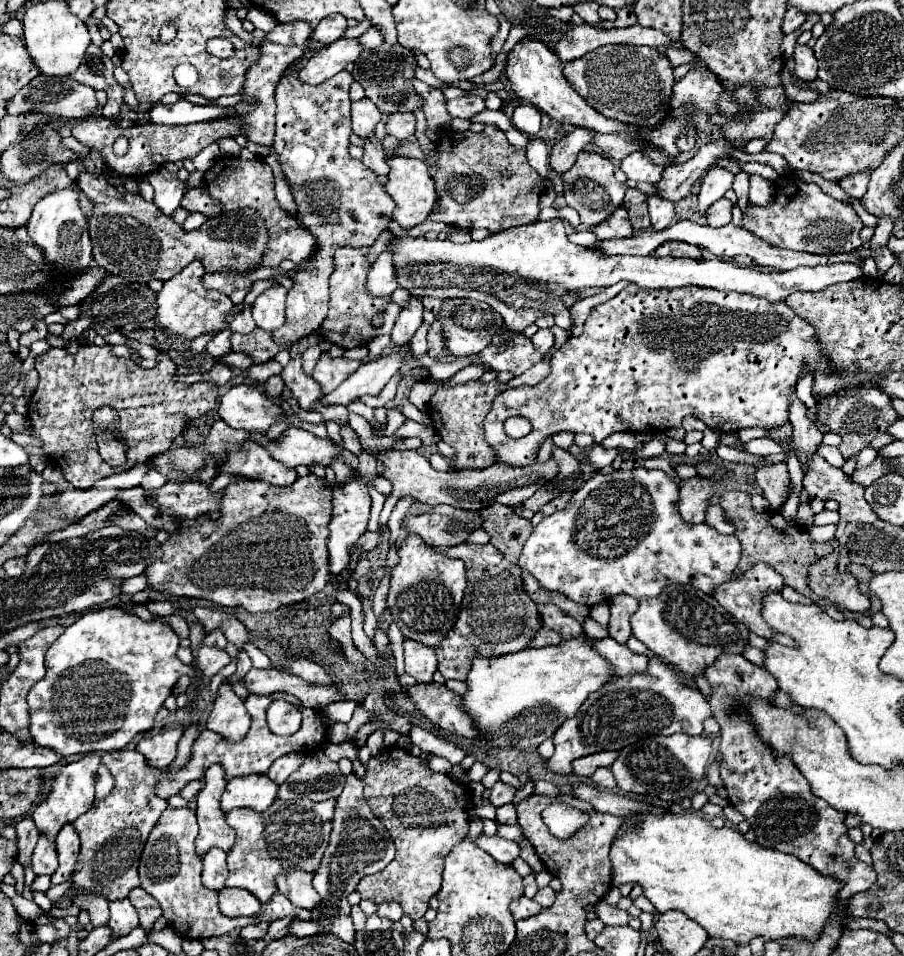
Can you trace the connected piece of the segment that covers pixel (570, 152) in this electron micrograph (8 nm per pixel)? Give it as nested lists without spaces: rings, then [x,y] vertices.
[[[576,128],[574,132],[570,132],[568,136],[564,136],[550,152],[550,166],[552,166],[552,172],[554,174],[564,174],[568,172],[574,162],[576,162],[576,156],[578,152],[584,150],[586,144],[592,144],[592,138],[594,138],[596,132],[588,130],[588,128]]]

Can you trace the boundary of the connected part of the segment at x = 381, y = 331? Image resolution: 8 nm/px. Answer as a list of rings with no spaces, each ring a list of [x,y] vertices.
[[[391,302],[385,309],[383,313],[384,324],[382,327],[376,329],[376,336],[390,334],[394,323],[398,317],[398,314],[401,311],[401,307],[397,304]]]

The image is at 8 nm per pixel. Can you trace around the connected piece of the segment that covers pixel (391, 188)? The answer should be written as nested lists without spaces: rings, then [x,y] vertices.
[[[394,156],[392,160],[388,160],[388,164],[390,164],[390,174],[388,174],[388,182],[384,184],[384,190],[396,202],[392,220],[396,220],[404,230],[410,230],[410,228],[418,226],[420,222],[424,222],[428,218],[428,214],[432,212],[432,208],[436,204],[434,182],[428,176],[426,164],[422,160]]]

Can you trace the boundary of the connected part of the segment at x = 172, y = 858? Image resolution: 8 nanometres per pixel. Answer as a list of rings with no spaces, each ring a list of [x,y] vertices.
[[[166,808],[162,812],[160,820],[156,822],[154,830],[150,832],[144,852],[140,856],[140,888],[144,888],[148,894],[152,894],[164,912],[164,918],[168,920],[168,926],[174,928],[182,938],[188,940],[204,940],[212,936],[224,936],[236,928],[255,925],[259,922],[274,922],[286,916],[298,915],[303,920],[311,920],[318,911],[318,906],[313,910],[296,908],[290,904],[290,900],[276,892],[268,904],[264,904],[262,914],[257,917],[226,918],[218,910],[218,892],[212,892],[202,886],[200,874],[202,874],[202,860],[194,852],[194,840],[198,836],[198,822],[192,808]]]

